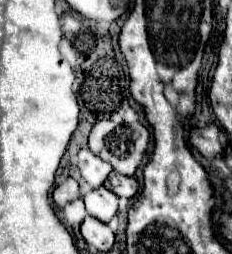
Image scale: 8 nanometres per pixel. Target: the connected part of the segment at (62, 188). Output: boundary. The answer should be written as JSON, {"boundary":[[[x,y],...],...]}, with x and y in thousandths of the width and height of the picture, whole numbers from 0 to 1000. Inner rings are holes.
{"boundary":[[[293,697],[276,720],[259,720],[259,728],[233,744],[233,768],[224,768],[224,783],[233,783],[233,799],[241,799],[250,815],[276,815],[284,799],[302,799],[302,791],[319,791],[319,783],[336,783],[336,776],[345,776],[336,713],[310,705],[310,697]]]}

